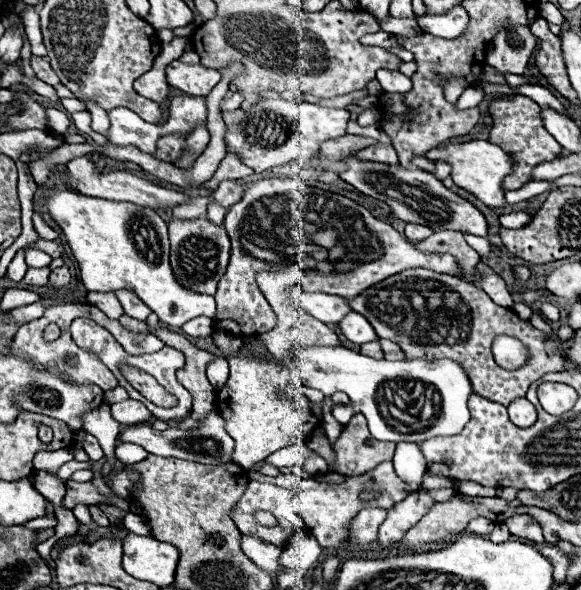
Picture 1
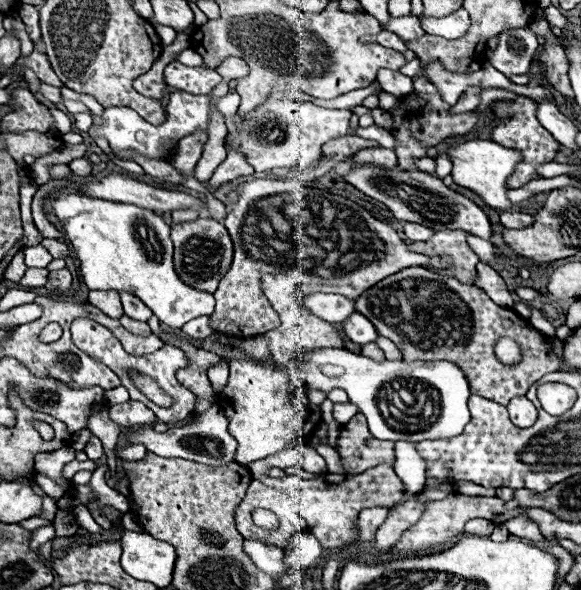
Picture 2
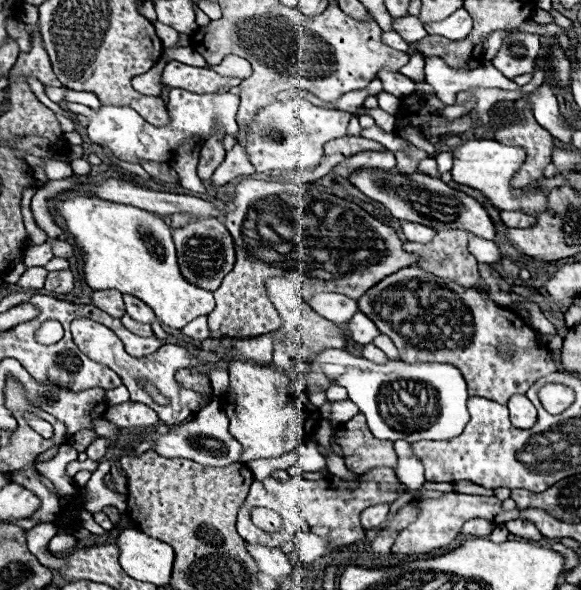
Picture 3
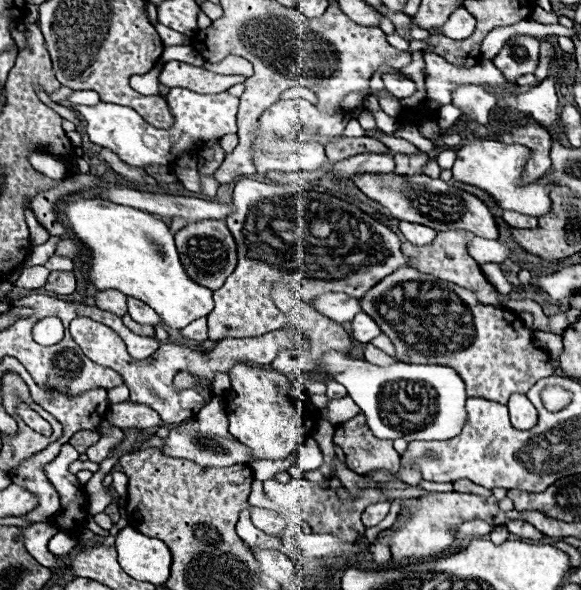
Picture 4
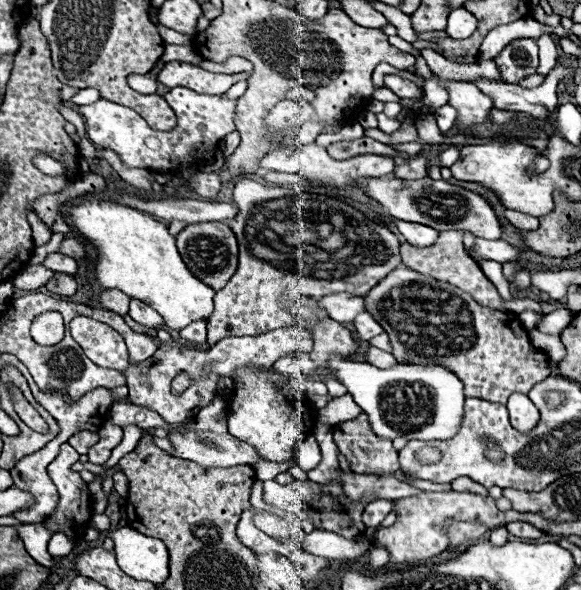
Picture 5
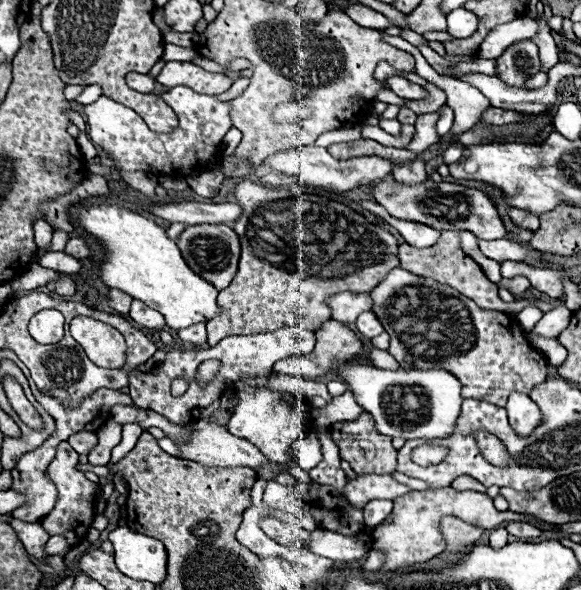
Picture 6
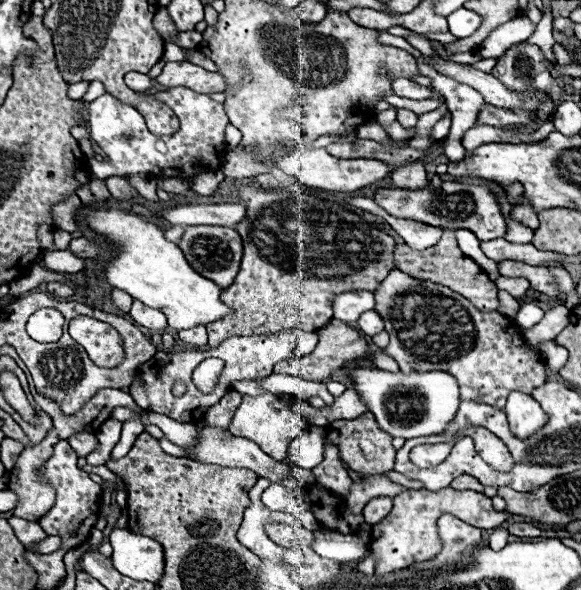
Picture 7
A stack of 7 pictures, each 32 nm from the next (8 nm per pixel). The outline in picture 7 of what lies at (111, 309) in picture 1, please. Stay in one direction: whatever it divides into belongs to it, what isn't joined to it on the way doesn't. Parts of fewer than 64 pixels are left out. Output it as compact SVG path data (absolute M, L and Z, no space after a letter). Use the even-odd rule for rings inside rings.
M112 290L112 304L122 310L122 312L128 312L130 306L132 306L132 298L126 294L126 292L120 292L120 290Z

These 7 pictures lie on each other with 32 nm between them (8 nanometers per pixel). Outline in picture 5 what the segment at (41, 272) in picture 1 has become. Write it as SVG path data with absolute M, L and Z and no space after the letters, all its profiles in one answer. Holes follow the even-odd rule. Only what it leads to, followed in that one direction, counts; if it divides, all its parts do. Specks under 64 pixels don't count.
M41 264L27 266L14 278L14 288L18 290L42 288L52 278L52 274L54 274L52 270L48 270Z

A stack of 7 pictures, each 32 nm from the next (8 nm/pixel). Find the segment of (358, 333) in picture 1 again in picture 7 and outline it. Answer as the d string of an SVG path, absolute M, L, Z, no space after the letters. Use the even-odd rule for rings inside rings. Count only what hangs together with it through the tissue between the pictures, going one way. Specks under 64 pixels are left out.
M374 310L364 312L364 316L360 316L360 320L358 320L358 330L364 336L374 336L374 334L380 334L384 330L384 322Z

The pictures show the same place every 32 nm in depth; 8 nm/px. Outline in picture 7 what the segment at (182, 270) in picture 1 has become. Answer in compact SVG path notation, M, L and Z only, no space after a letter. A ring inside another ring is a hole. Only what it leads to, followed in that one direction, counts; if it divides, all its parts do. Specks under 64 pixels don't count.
M192 226L186 228L182 240L180 240L180 250L184 252L184 258L200 276L212 280L220 288L226 288L232 284L234 276L238 274L240 260L242 260L242 240L240 234L232 228L220 228L220 226Z

